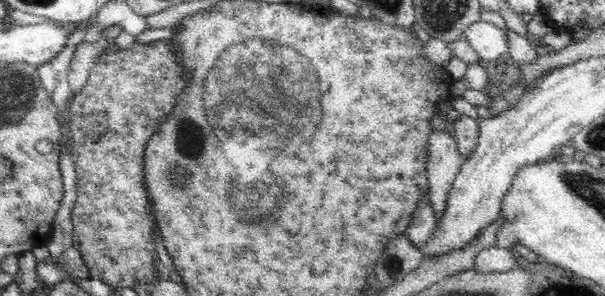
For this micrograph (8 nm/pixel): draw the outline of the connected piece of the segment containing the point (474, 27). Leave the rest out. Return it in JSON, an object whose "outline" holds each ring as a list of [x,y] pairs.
{"outline":[[[478,21],[472,23],[464,32],[463,39],[475,50],[481,63],[495,62],[506,54],[508,45],[507,30],[496,27],[493,23]]]}

